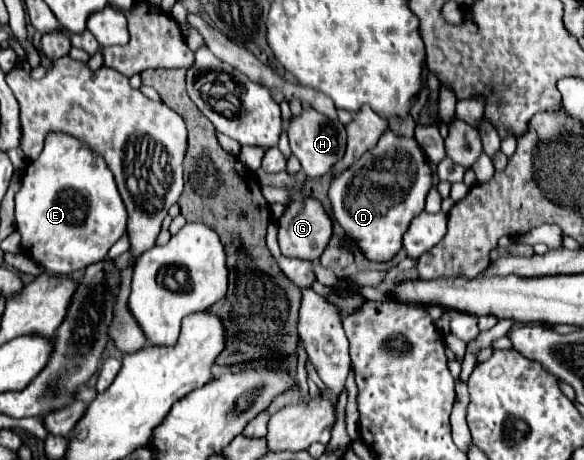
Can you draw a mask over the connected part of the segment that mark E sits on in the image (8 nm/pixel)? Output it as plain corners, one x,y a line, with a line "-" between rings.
48,133
42,155
26,167
22,187
16,193
16,231
22,237
22,251
52,275
70,275
102,261
108,249
126,233
126,209
104,159
92,155
82,141
66,133

